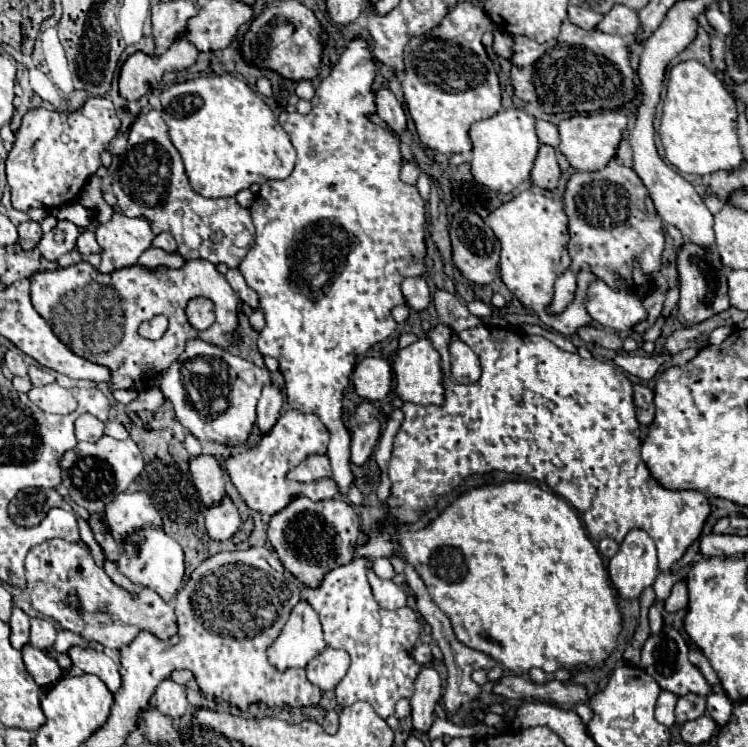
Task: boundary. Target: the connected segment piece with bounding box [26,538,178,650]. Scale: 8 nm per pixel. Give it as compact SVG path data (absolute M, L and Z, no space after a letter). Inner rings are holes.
M60 538L46 540L34 546L26 556L26 588L30 594L30 604L40 614L56 620L62 628L68 628L86 640L96 640L106 648L118 650L140 632L148 630L158 638L166 640L178 632L174 608L164 602L156 592L142 588L136 596L118 588L106 572L96 566L94 558L76 542L66 542ZM78 594L82 600L82 612L74 612L66 596Z

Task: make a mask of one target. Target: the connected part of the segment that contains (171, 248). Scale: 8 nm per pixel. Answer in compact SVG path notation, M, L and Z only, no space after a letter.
M162 232L162 234L158 234L156 238L154 238L154 242L152 242L152 246L156 246L156 248L162 248L164 252L168 252L168 254L172 254L172 252L176 252L176 240L174 240L174 236L172 234L166 234L166 232Z

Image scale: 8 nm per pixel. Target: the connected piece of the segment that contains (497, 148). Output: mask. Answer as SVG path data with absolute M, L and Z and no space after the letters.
M510 108L510 110L500 110L492 118L474 122L470 128L470 138L472 138L472 174L474 178L484 184L486 188L494 192L512 192L516 186L520 186L524 180L528 180L530 170L534 166L540 140L536 136L536 118Z

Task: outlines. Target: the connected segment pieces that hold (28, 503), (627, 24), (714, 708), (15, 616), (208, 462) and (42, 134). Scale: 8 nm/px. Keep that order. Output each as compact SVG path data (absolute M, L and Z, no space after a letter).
M24 488L10 502L8 514L20 526L36 526L56 506L70 510L70 504L54 488Z
M614 6L604 20L598 24L600 32L608 34L620 34L620 36L634 36L640 28L638 12L628 6Z
M710 694L708 698L706 698L706 708L708 708L708 714L720 724L720 726L724 726L728 720L730 720L730 716L732 716L732 702L728 700L728 696L726 694Z
M14 608L12 610L12 618L10 618L10 628L12 628L12 634L10 634L10 642L14 648L22 648L24 644L28 644L28 636L30 636L30 618L20 610L20 608Z
M202 454L202 456L192 458L190 460L190 474L192 474L192 482L194 482L206 508L224 500L224 496L226 496L224 472L214 456Z
M88 98L88 102L70 116L62 112L50 112L44 108L28 110L22 118L22 126L16 132L14 148L10 150L6 160L6 176L12 190L12 206L16 210L26 212L28 208L56 208L78 202L84 184L100 168L100 154L108 148L118 128L120 120L116 116L114 104L108 98Z

